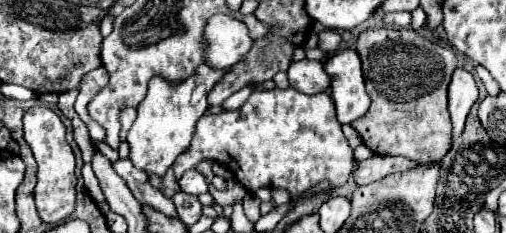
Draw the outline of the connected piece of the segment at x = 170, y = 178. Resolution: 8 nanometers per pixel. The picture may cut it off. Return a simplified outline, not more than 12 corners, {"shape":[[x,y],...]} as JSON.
{"shape":[[173,169],[165,177],[149,175],[151,185],[165,197],[173,197],[179,191],[179,183]]}

